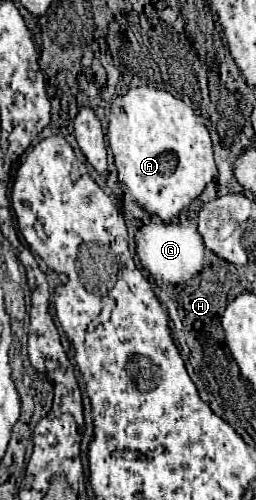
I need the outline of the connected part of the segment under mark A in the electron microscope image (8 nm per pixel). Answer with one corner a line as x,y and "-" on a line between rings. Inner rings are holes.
142,86
128,90
128,94
124,96
118,96
110,106
108,146
114,154
118,180
128,186
130,194
146,212
158,216
162,222
176,222
180,210
196,200
206,184
212,182
216,176
212,140
206,126
200,124
198,114
190,106
186,106
182,100
174,98
166,90

